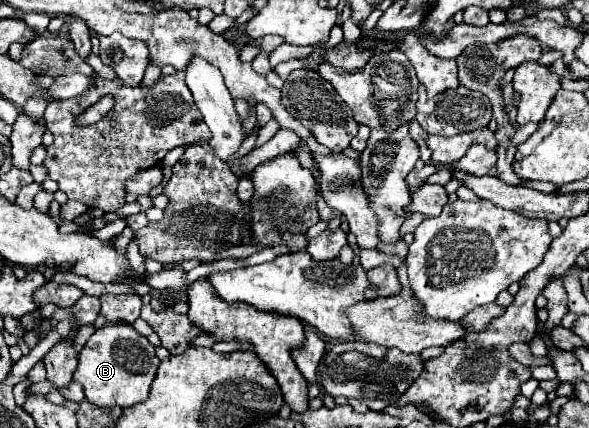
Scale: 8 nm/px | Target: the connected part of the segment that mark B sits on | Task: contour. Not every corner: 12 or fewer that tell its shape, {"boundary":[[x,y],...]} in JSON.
{"boundary":[[132,324],[98,328],[74,380],[96,406],[148,398],[156,346]]}

